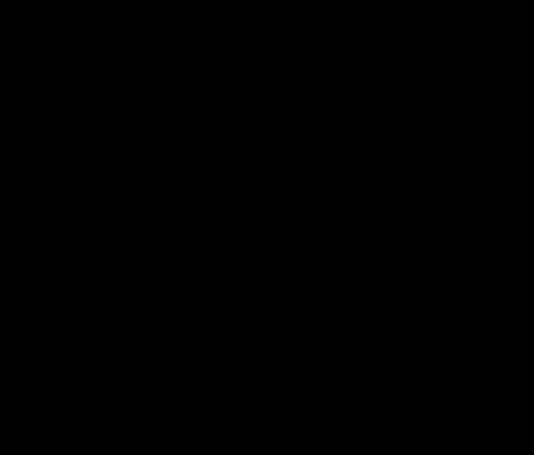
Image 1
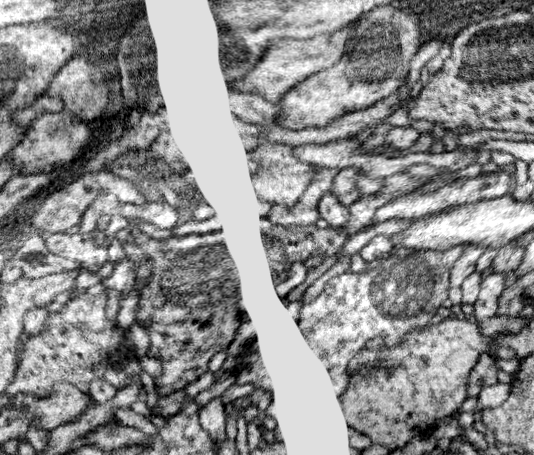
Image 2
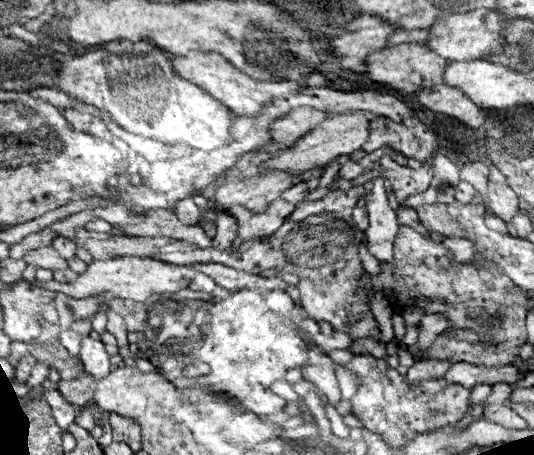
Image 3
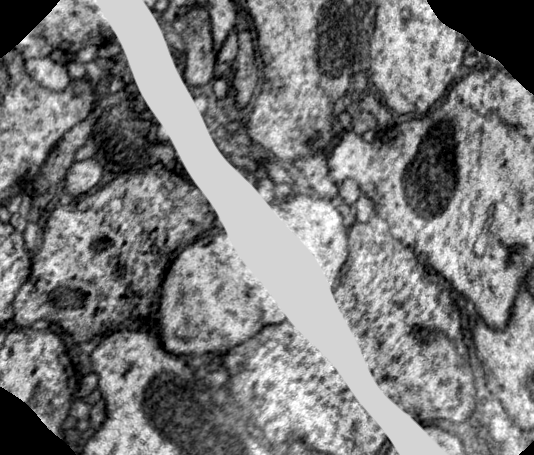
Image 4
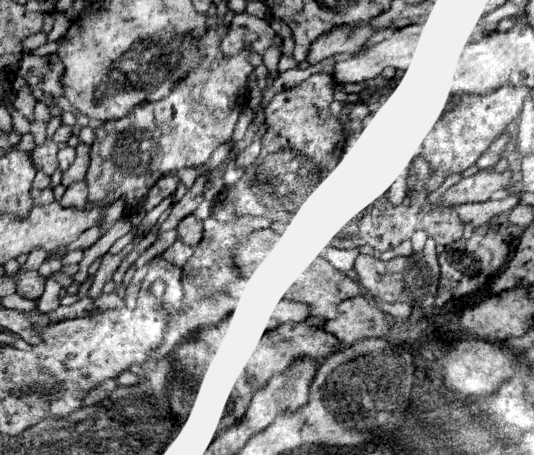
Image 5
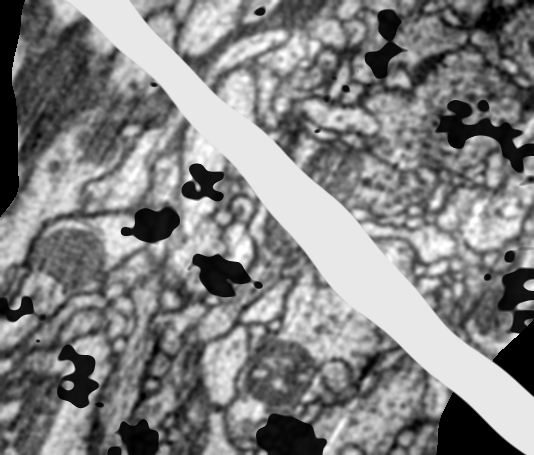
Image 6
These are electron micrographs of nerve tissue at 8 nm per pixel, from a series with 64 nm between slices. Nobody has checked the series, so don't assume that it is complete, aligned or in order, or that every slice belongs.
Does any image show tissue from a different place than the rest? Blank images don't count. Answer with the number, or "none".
4

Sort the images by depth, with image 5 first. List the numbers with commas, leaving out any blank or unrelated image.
5, 2, 3, 6

